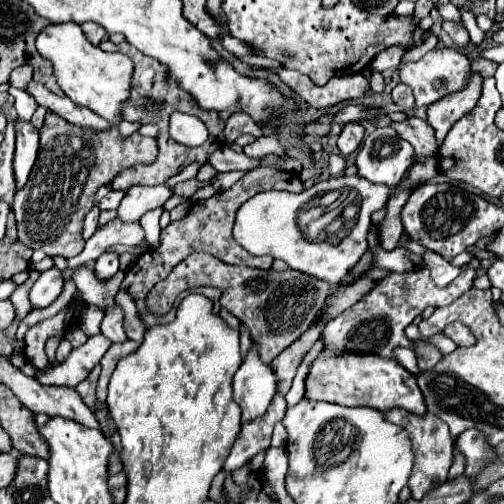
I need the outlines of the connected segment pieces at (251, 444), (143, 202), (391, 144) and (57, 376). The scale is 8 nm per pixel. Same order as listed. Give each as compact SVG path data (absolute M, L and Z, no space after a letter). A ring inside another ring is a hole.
M274 396L272 404L268 406L264 416L256 418L254 422L242 424L242 434L234 442L230 456L224 462L224 470L234 472L240 466L244 466L250 458L254 458L258 452L266 450L270 446L272 426L274 426L274 422L284 418L284 410L286 410L286 400L282 396Z
M134 184L118 206L118 218L122 222L140 222L140 218L154 208L160 208L172 196L168 186L144 186Z
M390 126L376 128L364 138L362 150L356 156L358 174L374 184L396 186L408 166L412 166L414 150Z
M90 336L86 344L80 348L72 350L72 354L58 366L54 366L46 374L36 374L36 378L42 384L52 384L52 386L76 386L76 382L82 382L90 370L102 360L102 356L108 352L112 342L108 338L100 336Z

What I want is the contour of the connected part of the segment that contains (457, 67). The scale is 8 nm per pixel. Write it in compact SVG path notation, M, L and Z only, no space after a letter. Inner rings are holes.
M444 46L444 48L432 48L426 56L422 56L416 62L400 64L398 76L400 76L402 84L412 88L416 106L428 106L428 104L434 104L436 100L440 100L442 96L460 90L466 84L468 70L470 70L470 60L462 52Z

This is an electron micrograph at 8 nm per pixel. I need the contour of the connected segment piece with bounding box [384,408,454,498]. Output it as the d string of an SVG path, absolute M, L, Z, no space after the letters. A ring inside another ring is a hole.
M392 408L388 412L384 412L384 418L388 422L394 422L398 426L402 426L412 440L412 452L414 452L414 466L412 466L412 474L408 480L408 486L412 490L412 498L422 498L428 490L440 486L446 482L448 470L452 466L452 444L454 438L448 432L448 426L444 426L444 422L440 418L436 418L434 414L424 414L424 416L416 416L410 414L402 408Z

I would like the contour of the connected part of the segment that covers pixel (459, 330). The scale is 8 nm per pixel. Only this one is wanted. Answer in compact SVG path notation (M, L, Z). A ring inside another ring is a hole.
M460 322L448 324L448 326L446 326L446 330L444 330L444 334L446 334L448 338L452 338L458 346L472 346L472 344L476 342L476 340L472 338L470 330L468 330L464 324L460 324Z

